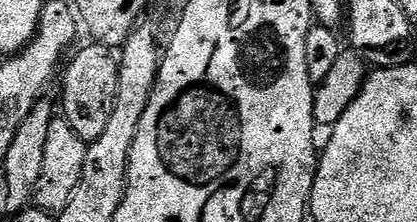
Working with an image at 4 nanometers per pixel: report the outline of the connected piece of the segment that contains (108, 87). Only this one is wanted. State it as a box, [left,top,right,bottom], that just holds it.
[62,41,120,144]

